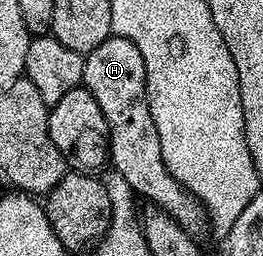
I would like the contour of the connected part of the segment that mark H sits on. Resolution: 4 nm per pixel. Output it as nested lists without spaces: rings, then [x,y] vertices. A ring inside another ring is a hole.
[[[111,35],[101,42],[101,46],[86,53],[82,87],[87,88],[93,98],[97,98],[97,106],[101,106],[101,114],[105,114],[105,122],[111,131],[110,167],[121,178],[125,178],[125,182],[129,182],[136,197],[143,199],[144,196],[148,205],[165,213],[190,234],[208,231],[209,221],[203,203],[179,184],[173,174],[169,174],[161,158],[161,138],[157,138],[157,126],[149,110],[145,58],[141,58],[141,50],[137,50],[129,38]]]

